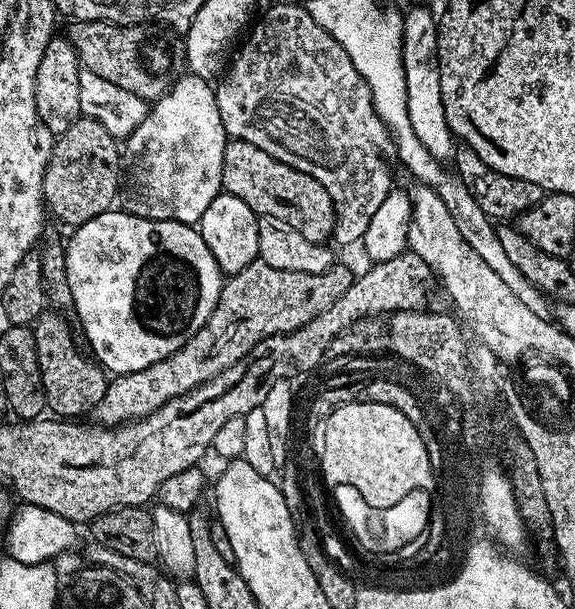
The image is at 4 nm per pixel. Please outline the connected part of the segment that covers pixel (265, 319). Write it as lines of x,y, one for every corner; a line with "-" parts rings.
260,258
251,261
247,269
239,269
239,273
222,282
219,301
195,337
171,353
171,357
155,365
147,365
147,369
116,376
107,393
103,393
103,401
93,408
92,418
97,418
94,420
98,424
116,427
155,413
155,409
167,405
167,401
211,381
211,377
235,365
235,361
239,361
259,341
272,335
288,335
290,331
307,325
307,321
319,317
323,309
331,309
331,305
351,289
354,278
355,271
341,265
334,265
323,273
295,273
291,269
271,269
271,265

